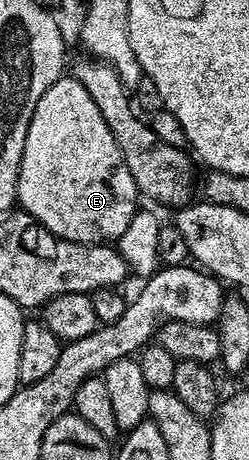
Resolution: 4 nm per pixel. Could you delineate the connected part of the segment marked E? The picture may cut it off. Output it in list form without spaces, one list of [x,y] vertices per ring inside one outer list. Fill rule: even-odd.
[[[63,77],[48,85],[48,89],[44,89],[44,97],[36,101],[28,133],[24,137],[24,153],[18,170],[17,202],[21,210],[56,237],[77,243],[106,245],[117,241],[124,229],[128,229],[135,211],[139,210],[138,199],[140,192],[136,181],[132,181],[132,173],[128,173],[120,145],[116,145],[116,137],[112,137],[108,121],[100,117],[100,109],[96,109],[92,93],[88,93],[88,89],[84,89],[84,85],[73,77]]]

